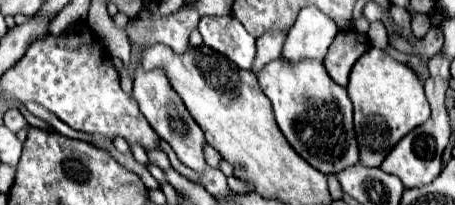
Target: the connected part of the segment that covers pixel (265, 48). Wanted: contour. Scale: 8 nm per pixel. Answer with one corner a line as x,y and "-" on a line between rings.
271,30
271,32
263,34
261,38
257,38
257,52
255,52
255,62
253,62
253,72
255,72
255,74
257,74
267,62
277,60
277,58
281,56
285,36
287,36
287,32

